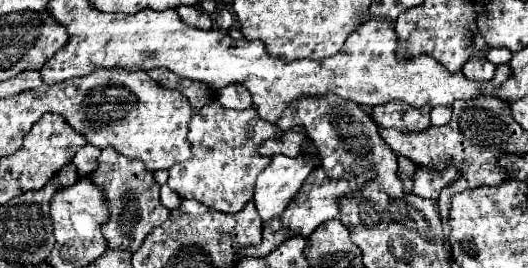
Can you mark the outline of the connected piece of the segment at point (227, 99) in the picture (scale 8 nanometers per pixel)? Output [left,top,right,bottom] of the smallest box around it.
[217,85,251,109]

